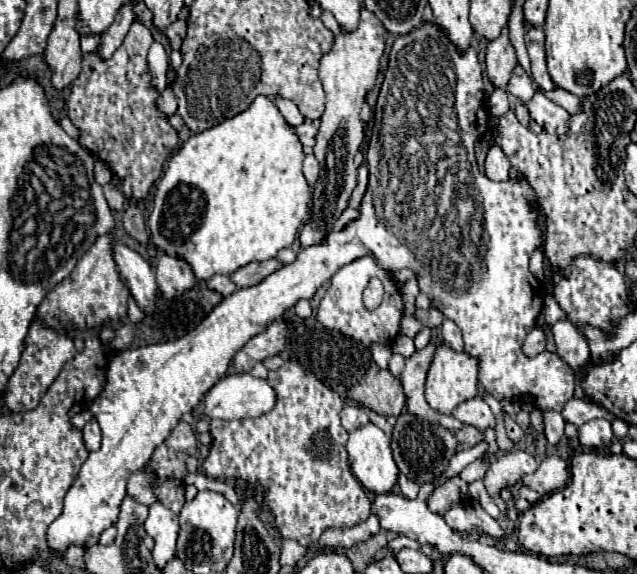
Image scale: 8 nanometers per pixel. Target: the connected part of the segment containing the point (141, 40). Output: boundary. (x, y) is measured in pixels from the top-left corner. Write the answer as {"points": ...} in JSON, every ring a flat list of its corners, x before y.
{"points":[[134,21,124,43,114,51,114,55,106,61,98,57,98,49,92,53,86,53,82,57,82,71,72,81,72,93,68,97,68,117,78,127,80,137,78,143,86,147,98,161,106,163,114,177,120,177,120,183,116,189,128,199,128,201,146,201,152,185,160,179,164,171,164,161,172,155,172,151,178,145,178,131,168,123,166,113,162,113,156,105,158,91,150,85,150,69,148,69,148,49,152,45,152,33,142,21]]}

